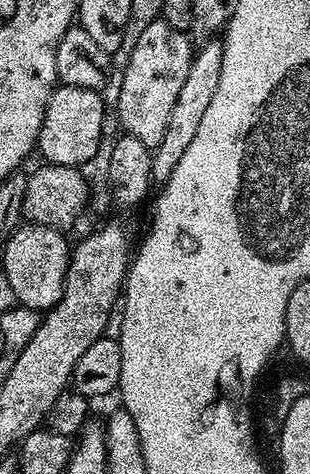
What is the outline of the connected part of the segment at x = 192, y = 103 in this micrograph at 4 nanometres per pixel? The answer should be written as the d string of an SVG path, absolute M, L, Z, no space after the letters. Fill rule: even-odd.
M210 38L202 49L195 51L190 57L188 66L188 78L184 78L184 86L180 86L180 94L176 98L176 106L172 106L172 114L168 117L168 130L164 130L164 138L152 152L152 174L154 180L164 182L176 170L176 162L180 162L184 150L188 150L196 129L204 118L208 106L212 103L212 97L216 94L216 86L220 86L220 66L224 66L224 54L222 53L222 40Z

